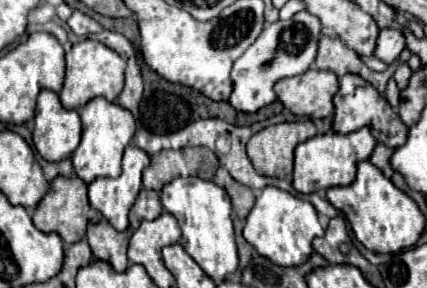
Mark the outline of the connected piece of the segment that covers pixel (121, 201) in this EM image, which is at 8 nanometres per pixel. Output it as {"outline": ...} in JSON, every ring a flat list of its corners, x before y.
{"outline":[[127,146,123,154,123,172,119,178,97,178,89,186,89,202,99,210,115,230,129,226,129,210,141,190,141,172,149,166,149,156,137,148]]}

